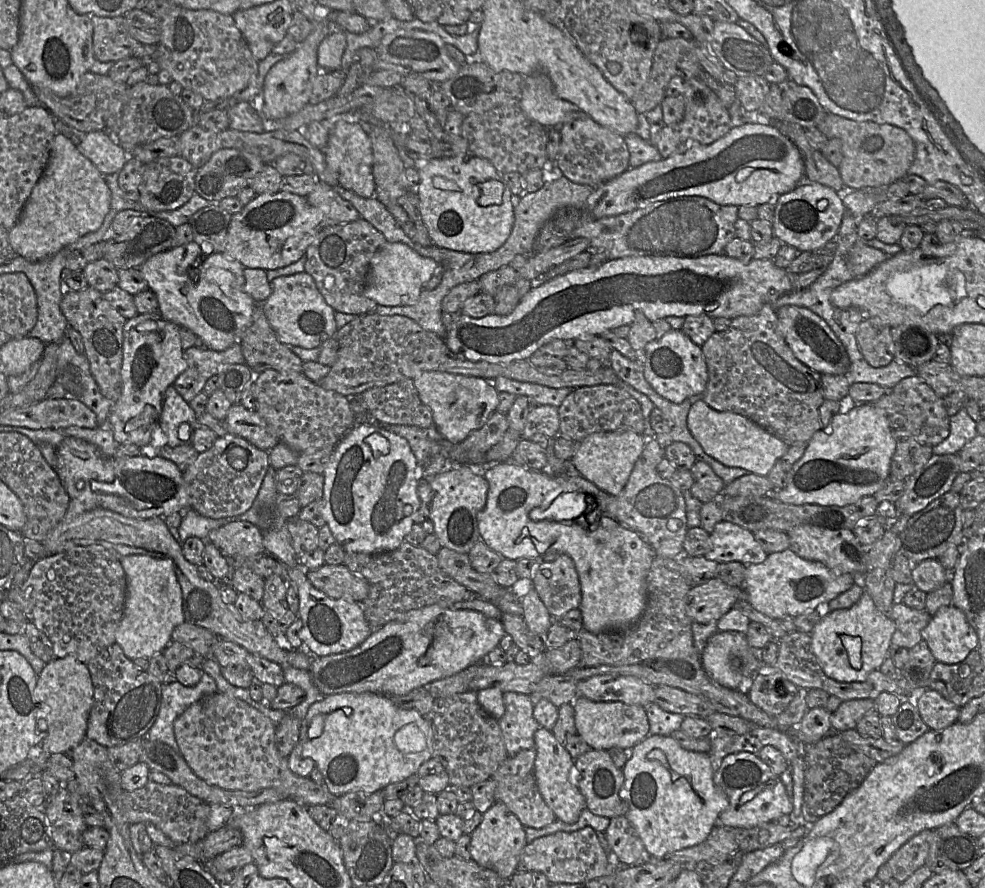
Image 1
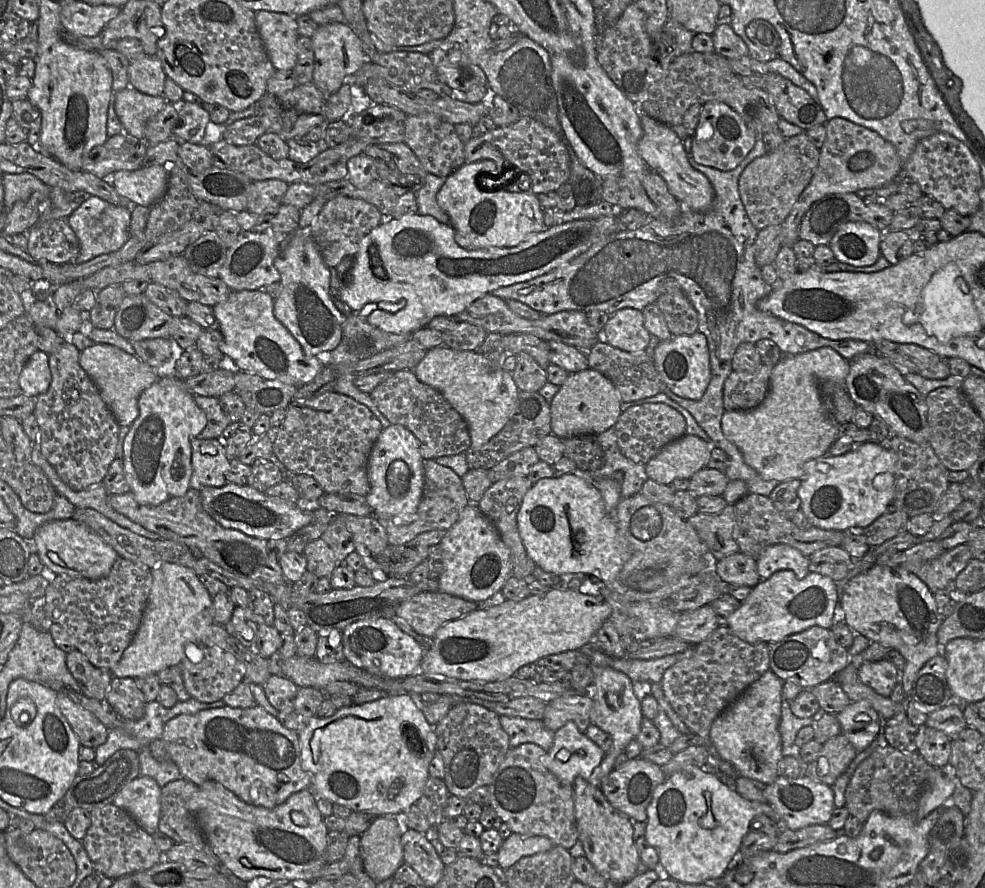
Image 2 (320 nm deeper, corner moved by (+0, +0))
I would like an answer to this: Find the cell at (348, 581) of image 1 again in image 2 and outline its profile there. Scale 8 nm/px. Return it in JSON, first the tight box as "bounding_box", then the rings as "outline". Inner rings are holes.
{"bounding_box":[396,591,479,638],"outline":[[[440,591],[421,592],[400,604],[396,616],[405,620],[418,634],[432,638],[445,623],[479,609],[478,603]]]}

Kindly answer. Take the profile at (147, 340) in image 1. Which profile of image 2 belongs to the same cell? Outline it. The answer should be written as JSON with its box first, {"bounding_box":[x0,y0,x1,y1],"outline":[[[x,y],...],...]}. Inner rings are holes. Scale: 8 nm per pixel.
{"bounding_box":[123,376,207,505],"outline":[[[161,376],[138,398],[138,416],[129,427],[123,444],[123,466],[130,493],[146,505],[185,495],[193,487],[191,441],[207,424],[194,396],[175,376]]]}

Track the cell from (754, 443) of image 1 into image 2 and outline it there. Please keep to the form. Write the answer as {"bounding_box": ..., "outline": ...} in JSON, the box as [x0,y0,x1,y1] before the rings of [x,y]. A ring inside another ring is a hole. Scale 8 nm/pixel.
{"bounding_box":[723,347,850,483],"outline":[[[829,347],[785,356],[773,368],[769,391],[758,407],[724,412],[723,434],[737,446],[745,463],[764,480],[780,483],[804,479],[805,463],[825,456],[839,433],[839,424],[830,416],[820,386],[825,382],[844,386],[849,371],[850,362]]]}

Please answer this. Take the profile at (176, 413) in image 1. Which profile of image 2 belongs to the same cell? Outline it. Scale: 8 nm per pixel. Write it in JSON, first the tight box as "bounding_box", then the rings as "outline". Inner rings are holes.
{"bounding_box":[191,438,230,487],"outline":[[[194,438],[191,441],[191,463],[193,481],[199,487],[221,487],[227,483],[225,474],[230,459],[222,439]]]}

